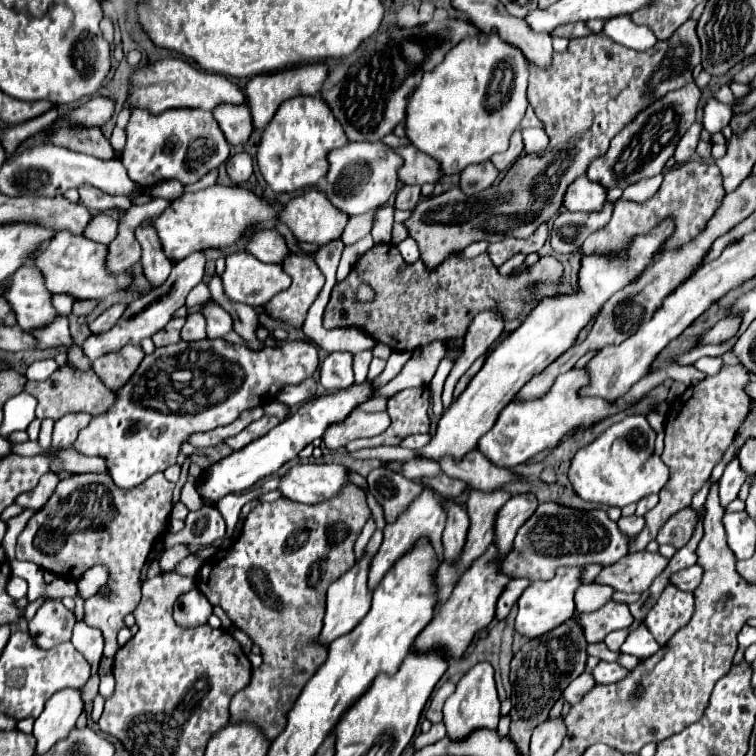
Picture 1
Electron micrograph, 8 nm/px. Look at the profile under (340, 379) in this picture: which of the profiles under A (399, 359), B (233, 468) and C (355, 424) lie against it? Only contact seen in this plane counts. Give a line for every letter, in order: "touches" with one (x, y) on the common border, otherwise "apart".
A: apart
B: touches (341, 390)
C: apart

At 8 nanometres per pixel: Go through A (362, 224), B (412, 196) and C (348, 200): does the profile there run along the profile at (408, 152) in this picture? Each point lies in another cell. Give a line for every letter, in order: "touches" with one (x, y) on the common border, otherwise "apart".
A: apart
B: touches (412, 184)
C: touches (401, 165)

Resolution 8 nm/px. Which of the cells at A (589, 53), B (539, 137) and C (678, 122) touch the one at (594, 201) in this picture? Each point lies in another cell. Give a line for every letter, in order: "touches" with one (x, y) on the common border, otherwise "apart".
A: touches (567, 187)
B: apart
C: touches (594, 181)

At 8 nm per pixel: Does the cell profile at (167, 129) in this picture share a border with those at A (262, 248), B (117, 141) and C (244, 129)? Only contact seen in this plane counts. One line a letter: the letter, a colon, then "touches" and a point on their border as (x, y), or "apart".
A: apart
B: touches (125, 141)
C: touches (221, 130)

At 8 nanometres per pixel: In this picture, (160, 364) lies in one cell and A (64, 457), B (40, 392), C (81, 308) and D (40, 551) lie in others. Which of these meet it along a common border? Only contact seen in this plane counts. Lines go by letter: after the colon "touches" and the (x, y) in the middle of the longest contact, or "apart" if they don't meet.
A: touches (92, 456)
B: touches (108, 409)
C: apart
D: touches (134, 486)

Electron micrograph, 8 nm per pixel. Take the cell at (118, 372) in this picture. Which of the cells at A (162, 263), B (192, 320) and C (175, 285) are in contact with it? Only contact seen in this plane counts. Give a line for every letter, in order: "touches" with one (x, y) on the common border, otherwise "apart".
A: apart
B: apart
C: touches (117, 350)

